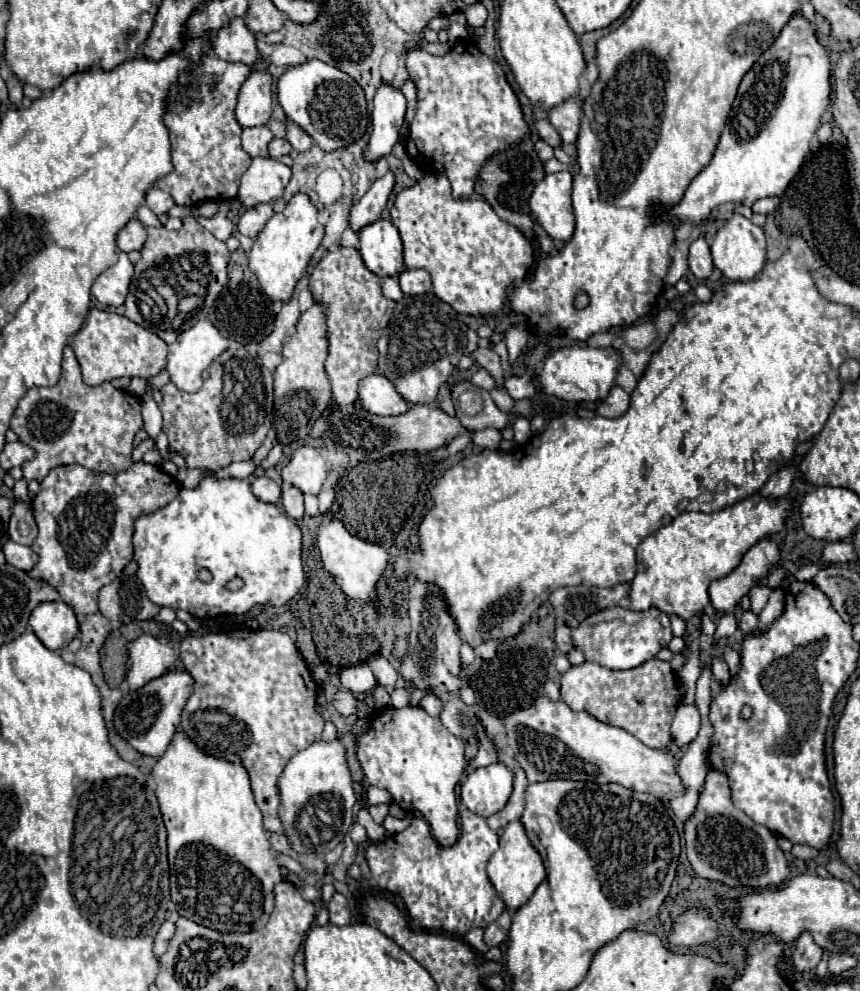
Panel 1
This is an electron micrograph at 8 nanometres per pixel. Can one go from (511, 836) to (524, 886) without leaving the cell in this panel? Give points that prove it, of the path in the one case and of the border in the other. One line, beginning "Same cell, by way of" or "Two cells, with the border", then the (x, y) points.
Same cell, by way of (516, 877)

